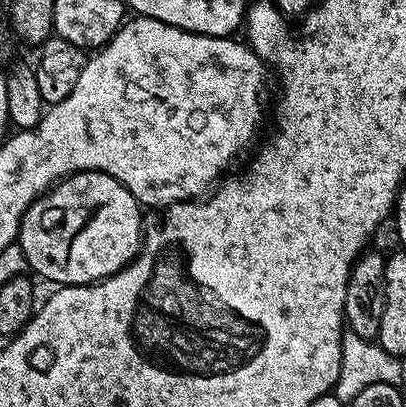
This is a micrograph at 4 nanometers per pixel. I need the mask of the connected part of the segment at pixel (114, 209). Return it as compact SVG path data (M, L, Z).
M84 171L63 177L57 185L47 189L24 211L24 219L18 228L17 248L22 248L22 257L46 281L55 281L55 286L93 285L113 273L119 273L129 261L134 260L142 248L144 224L143 206L112 175L100 171Z

